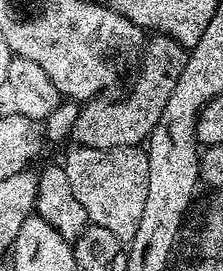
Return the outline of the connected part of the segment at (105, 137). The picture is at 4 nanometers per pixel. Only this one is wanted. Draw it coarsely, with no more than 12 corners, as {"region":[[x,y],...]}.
{"region":[[144,41],[133,89],[81,104],[82,148],[131,148],[151,130],[183,74],[181,43]]}

